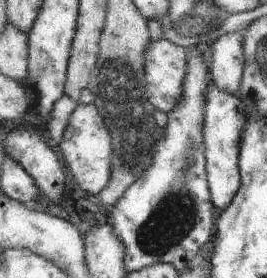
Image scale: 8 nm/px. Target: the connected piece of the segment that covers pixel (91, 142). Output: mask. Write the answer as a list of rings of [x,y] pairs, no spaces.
[[[80,104],[73,113],[73,121],[65,133],[65,141],[59,145],[78,185],[88,194],[98,198],[113,181],[113,161],[115,161],[111,127],[107,125],[99,107],[95,104]]]

